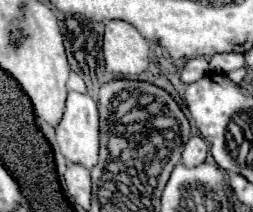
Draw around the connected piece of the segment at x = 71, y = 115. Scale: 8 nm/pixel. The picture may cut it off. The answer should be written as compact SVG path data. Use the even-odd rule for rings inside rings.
M68 94L64 118L56 126L56 138L66 160L88 170L96 166L100 146L98 106L88 94Z

